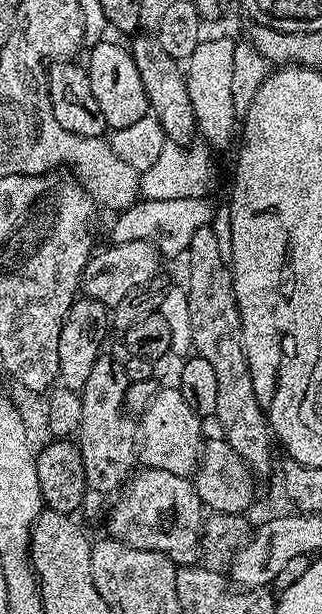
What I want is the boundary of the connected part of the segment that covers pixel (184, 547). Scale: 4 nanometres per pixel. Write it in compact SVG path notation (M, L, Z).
M146 467L140 469L140 473L139 470L132 472L122 486L121 492L114 498L116 499L115 506L112 507L111 514L107 517L107 525L111 528L110 536L122 539L138 549L164 553L166 557L175 562L176 566L196 564L200 560L199 537L203 533L205 506L197 495L194 480L191 477L173 475L173 471Z

